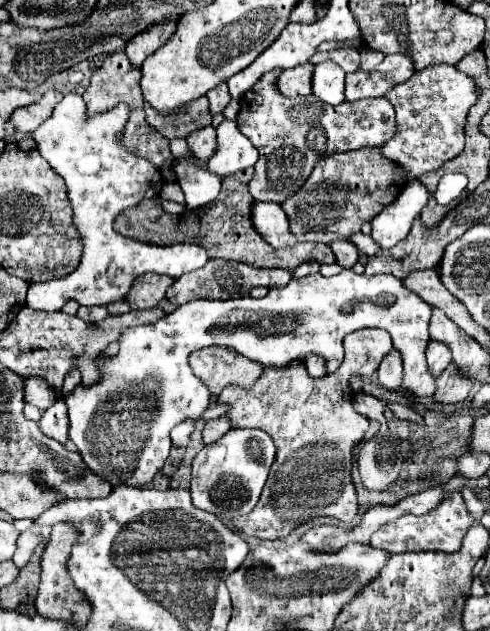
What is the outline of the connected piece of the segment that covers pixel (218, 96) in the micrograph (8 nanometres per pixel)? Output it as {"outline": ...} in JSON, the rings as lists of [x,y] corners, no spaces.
{"outline":[[[219,84],[217,88],[209,90],[207,92],[207,98],[209,98],[209,104],[211,104],[211,114],[223,112],[223,108],[227,106],[227,102],[231,100],[229,90],[227,90],[227,84]]]}

